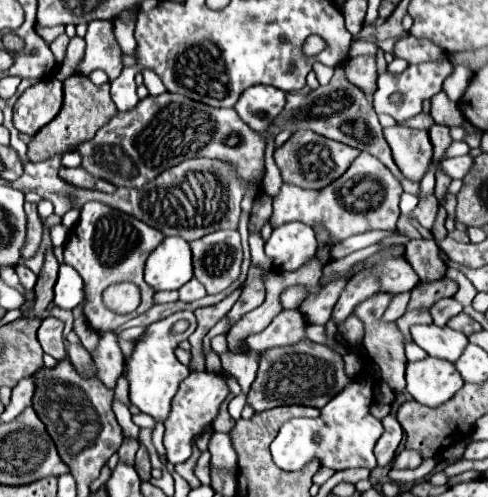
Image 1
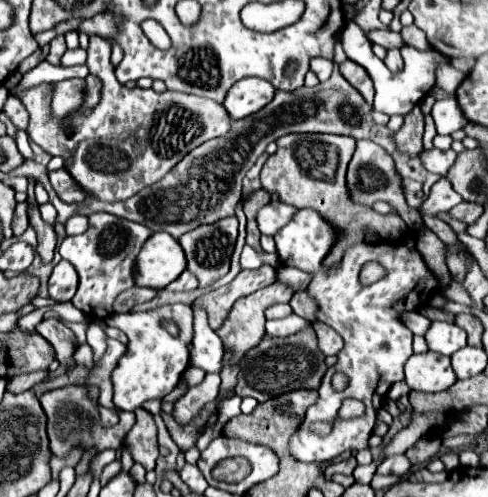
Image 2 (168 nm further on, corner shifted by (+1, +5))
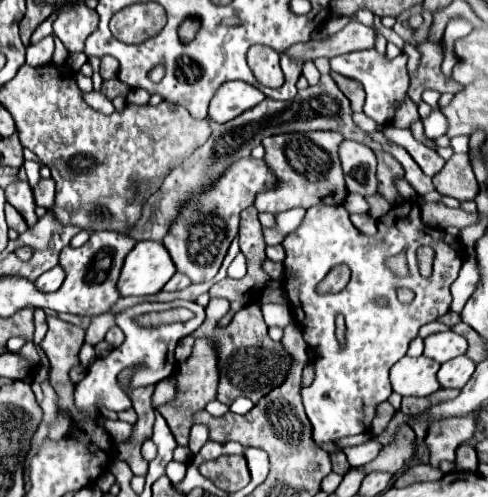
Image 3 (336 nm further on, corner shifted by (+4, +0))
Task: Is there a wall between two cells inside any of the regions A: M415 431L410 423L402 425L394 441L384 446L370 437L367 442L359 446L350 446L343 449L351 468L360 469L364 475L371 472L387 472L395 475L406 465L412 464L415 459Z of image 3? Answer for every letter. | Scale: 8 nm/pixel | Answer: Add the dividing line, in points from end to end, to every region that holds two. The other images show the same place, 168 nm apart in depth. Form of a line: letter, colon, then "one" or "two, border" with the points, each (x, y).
A: two, border (385, 446), (377, 456), (360, 468)

